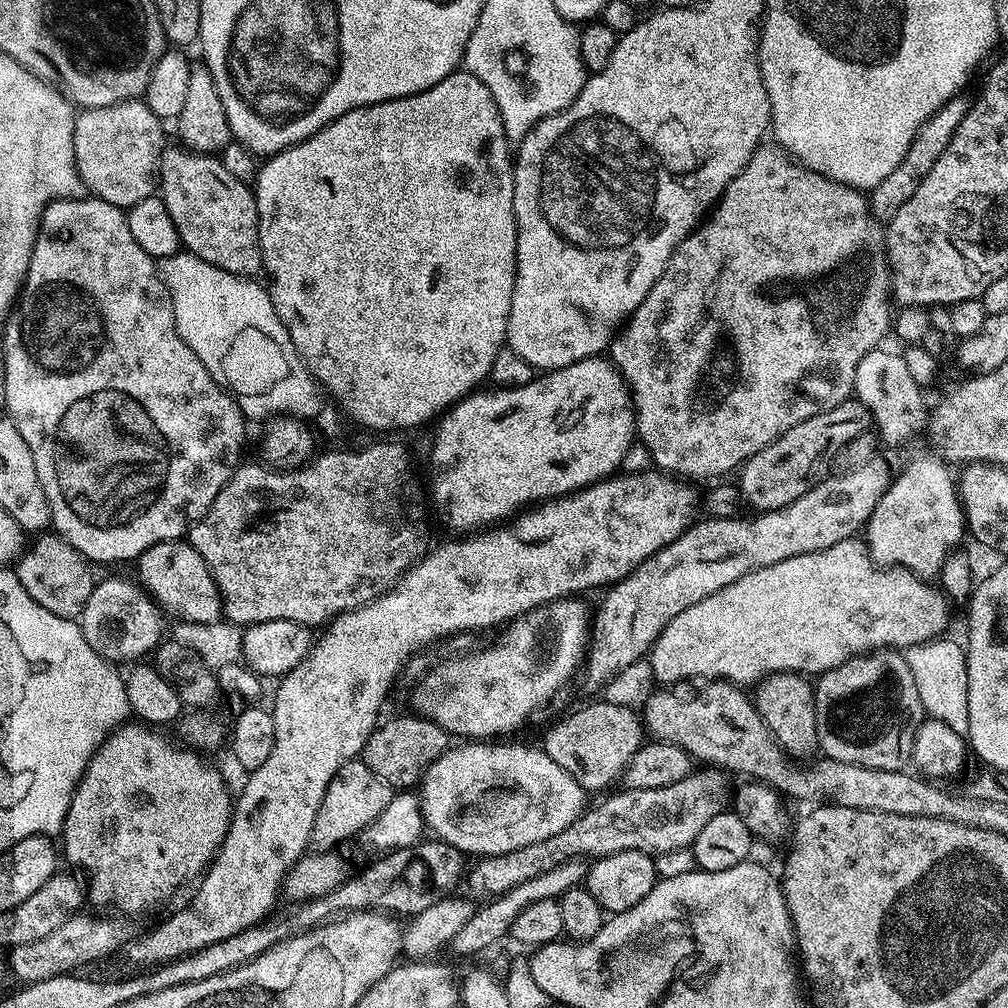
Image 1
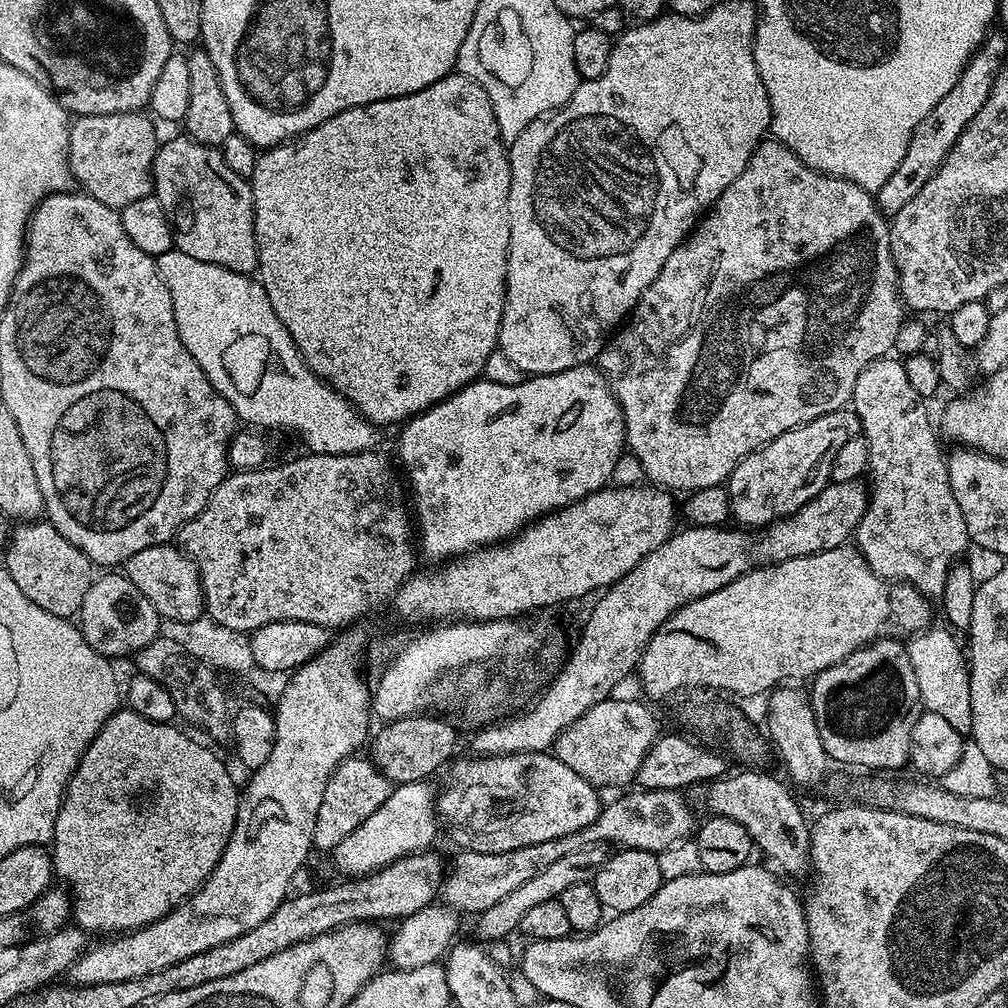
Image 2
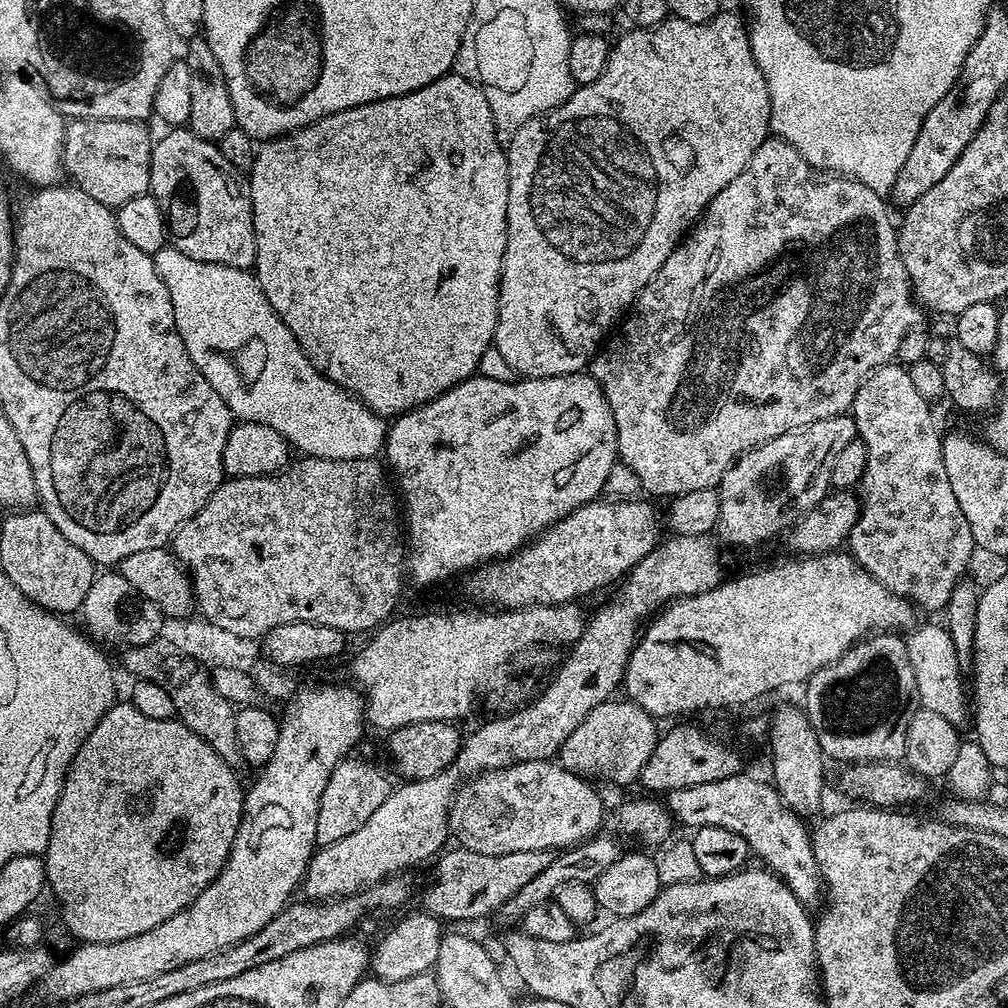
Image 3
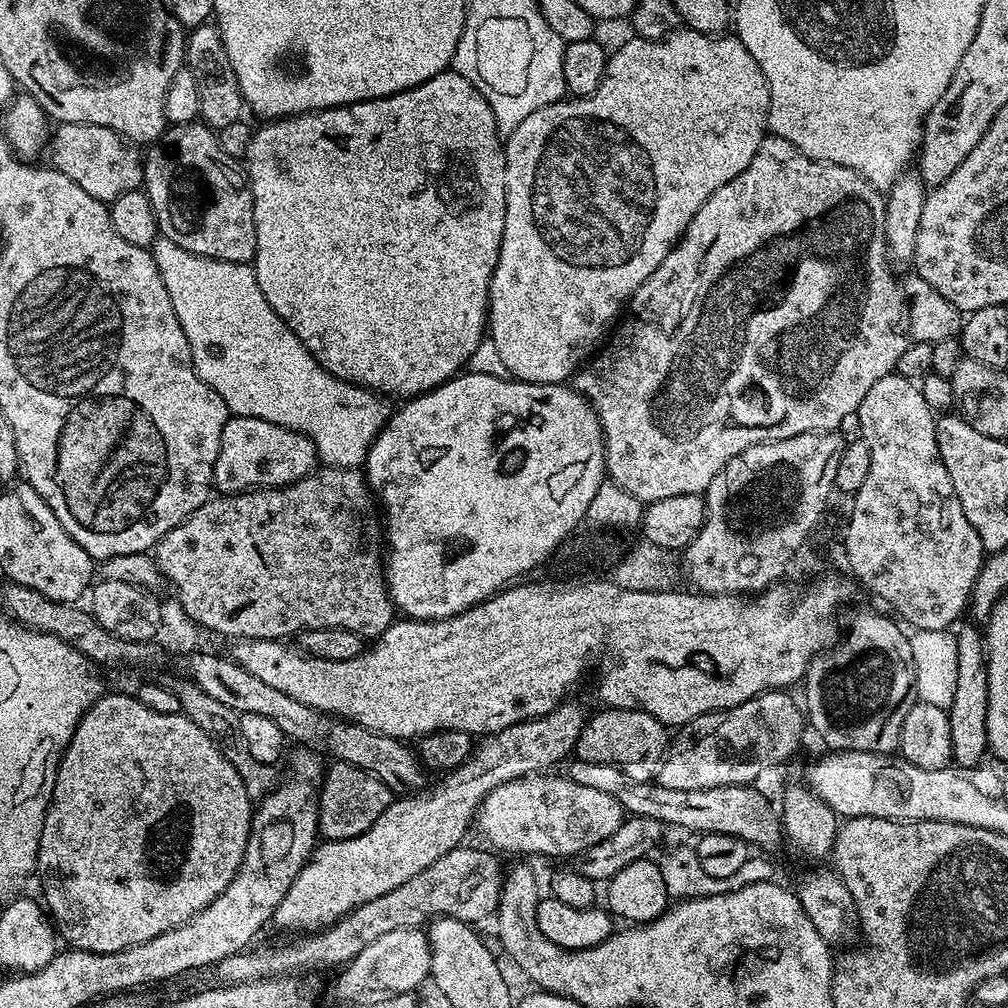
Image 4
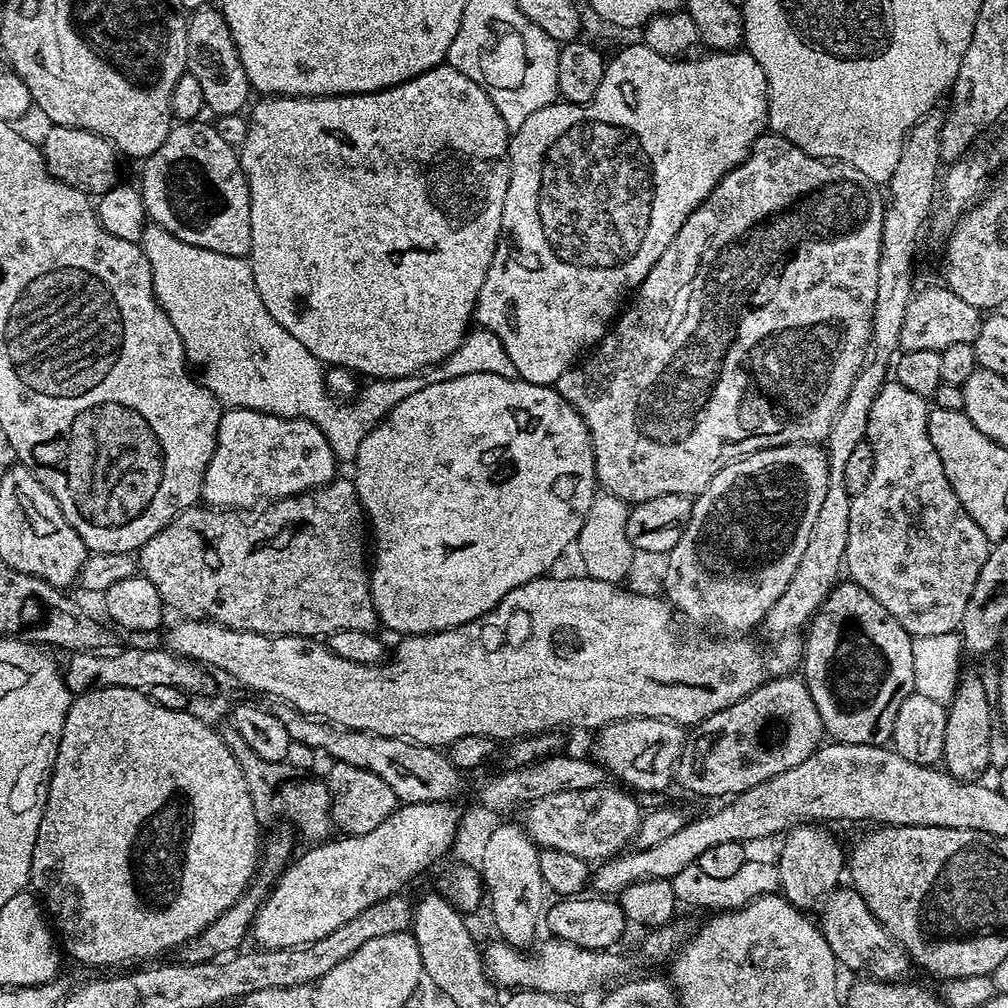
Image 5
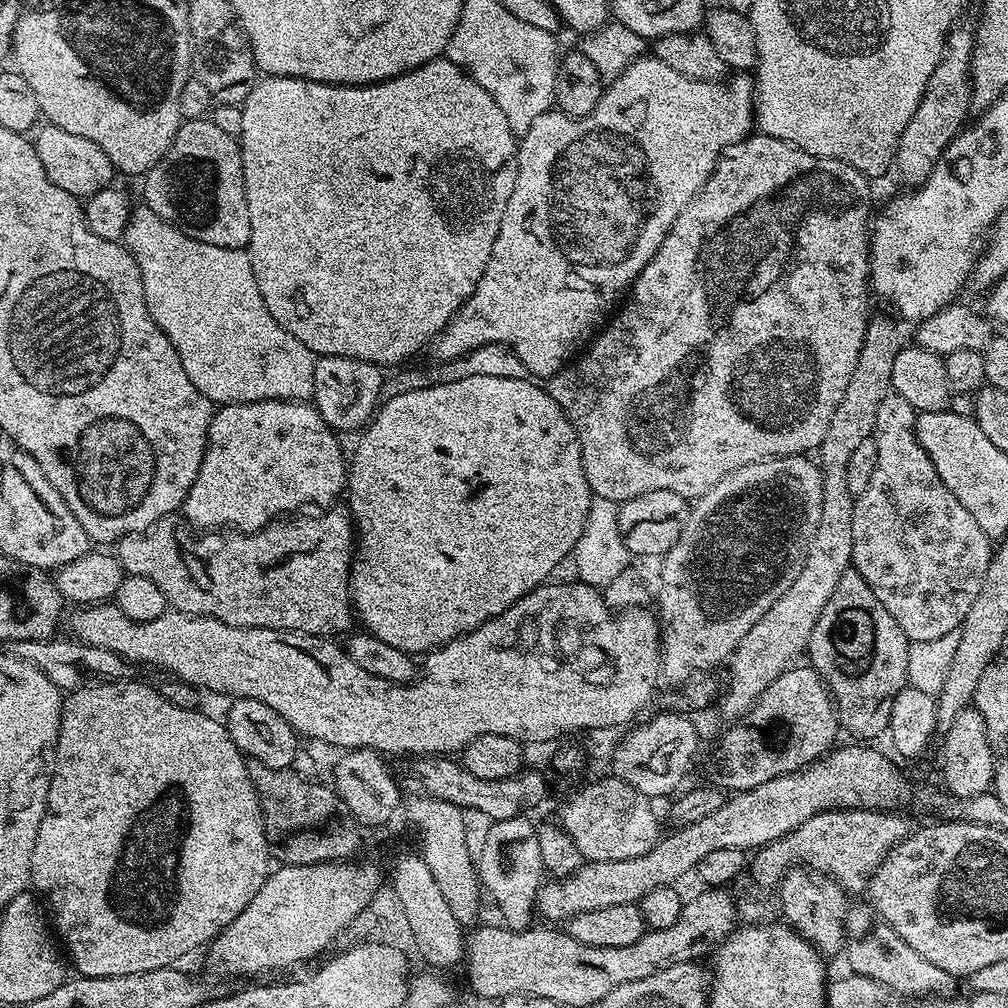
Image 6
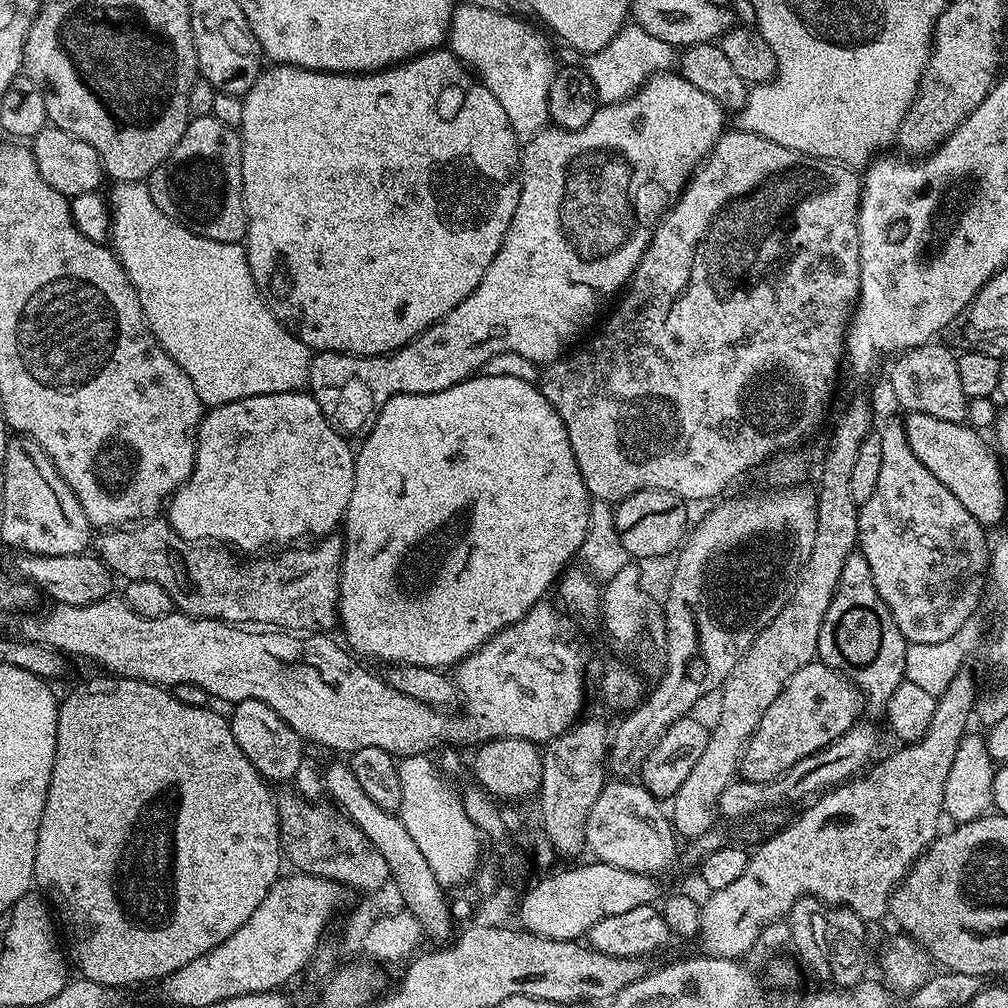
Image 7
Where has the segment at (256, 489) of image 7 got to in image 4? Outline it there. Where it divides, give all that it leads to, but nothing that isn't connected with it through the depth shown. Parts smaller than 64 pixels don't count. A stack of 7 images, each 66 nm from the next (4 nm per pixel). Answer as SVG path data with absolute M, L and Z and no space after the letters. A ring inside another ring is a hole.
M229 415L214 466L212 483L221 493L247 492L258 488L283 488L301 480L317 467L316 447L300 432L262 422L262 418Z

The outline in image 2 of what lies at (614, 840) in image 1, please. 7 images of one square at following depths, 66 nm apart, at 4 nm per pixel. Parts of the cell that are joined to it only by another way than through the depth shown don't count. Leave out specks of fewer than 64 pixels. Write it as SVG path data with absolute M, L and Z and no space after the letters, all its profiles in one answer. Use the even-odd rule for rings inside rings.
M635 790L629 796L620 796L601 807L592 824L569 836L559 836L546 842L534 842L518 850L505 852L457 851L456 861L450 864L450 873L445 877L442 889L443 903L459 913L479 914L490 910L494 902L502 902L517 886L523 886L529 878L550 870L558 858L582 851L594 844L616 844L617 849L633 848L660 853L680 841L689 839L697 827L698 820L692 817L685 793L680 790Z

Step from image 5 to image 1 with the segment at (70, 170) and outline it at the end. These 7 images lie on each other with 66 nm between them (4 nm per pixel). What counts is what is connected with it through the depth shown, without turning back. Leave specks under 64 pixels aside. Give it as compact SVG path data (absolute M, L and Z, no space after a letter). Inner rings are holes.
M143 99L123 100L114 106L85 108L76 117L74 126L74 154L78 174L84 179L84 187L97 200L105 200L125 210L133 208L142 198L153 195L158 188L160 156L164 153L165 121L158 119L154 110Z

